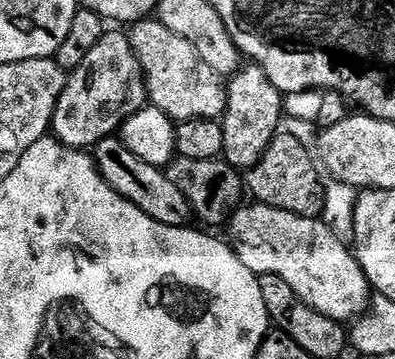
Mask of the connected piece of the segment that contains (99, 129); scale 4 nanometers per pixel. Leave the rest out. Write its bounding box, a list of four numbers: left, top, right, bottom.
[51,28,149,150]

